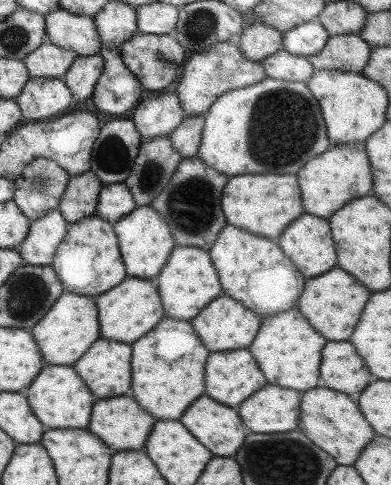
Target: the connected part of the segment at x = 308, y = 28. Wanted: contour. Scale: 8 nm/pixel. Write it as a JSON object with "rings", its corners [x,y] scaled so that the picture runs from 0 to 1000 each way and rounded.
{"rings":[[[803,39],[731,64],[721,74],[721,97],[742,113],[788,120],[813,113],[839,78],[824,52]]]}

